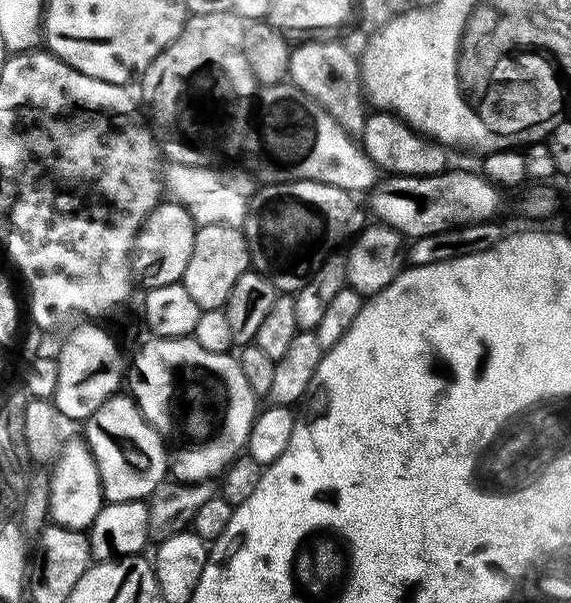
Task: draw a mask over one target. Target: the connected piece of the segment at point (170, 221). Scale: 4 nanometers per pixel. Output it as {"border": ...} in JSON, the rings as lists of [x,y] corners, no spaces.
{"border":[[[163,201],[157,205],[141,225],[136,236],[133,237],[132,249],[129,251],[129,270],[133,275],[134,282],[144,290],[178,284],[184,278],[187,262],[191,259],[196,230],[197,225],[194,218],[186,207],[174,201]]]}

